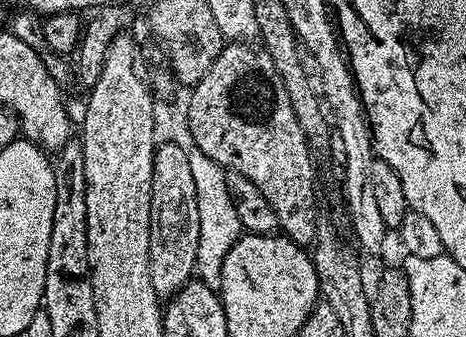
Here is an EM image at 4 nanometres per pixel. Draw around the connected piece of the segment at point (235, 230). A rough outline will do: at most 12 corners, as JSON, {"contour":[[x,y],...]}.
{"contour":[[190,151],[201,232],[195,265],[215,288],[239,238],[224,167]]}

